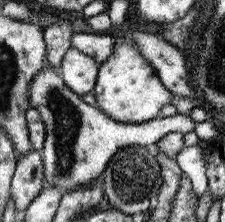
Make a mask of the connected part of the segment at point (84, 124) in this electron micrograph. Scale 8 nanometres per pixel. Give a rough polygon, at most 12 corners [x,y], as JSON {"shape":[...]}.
{"shape":[[46,60],[29,106],[45,129],[44,184],[61,196],[100,177],[118,149],[194,132],[178,112],[114,122]]}

